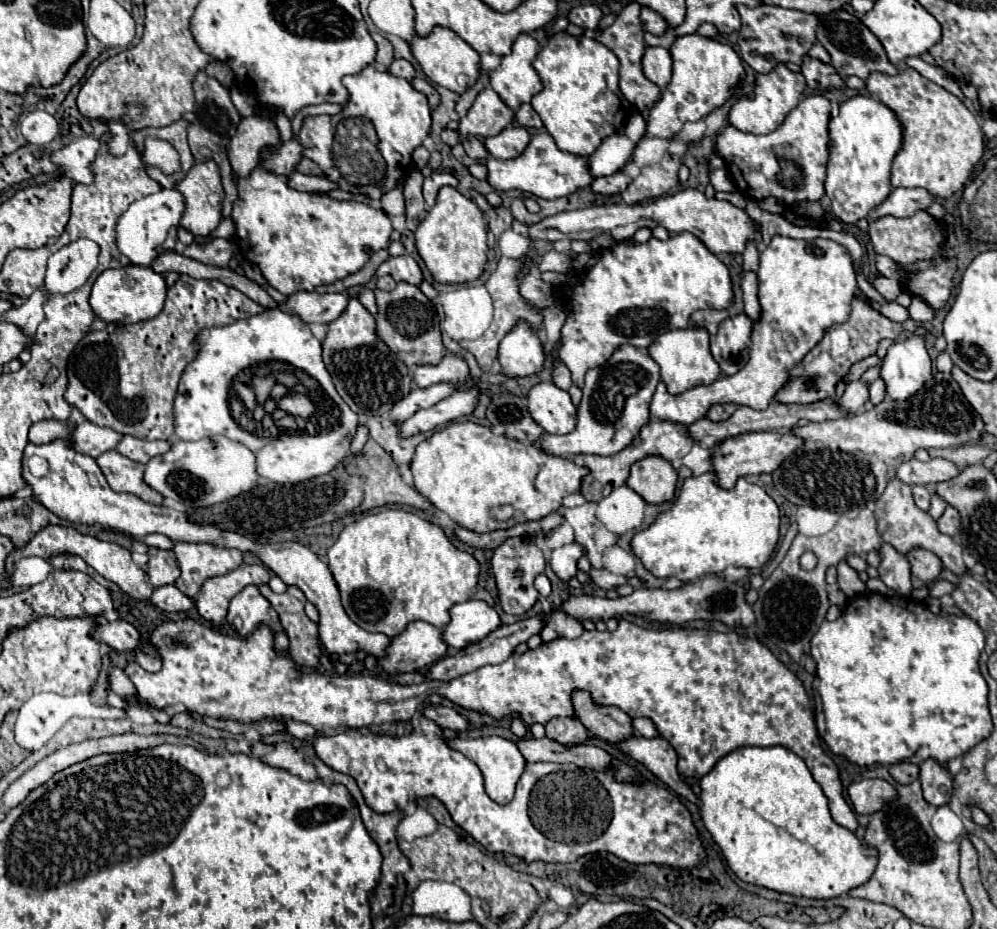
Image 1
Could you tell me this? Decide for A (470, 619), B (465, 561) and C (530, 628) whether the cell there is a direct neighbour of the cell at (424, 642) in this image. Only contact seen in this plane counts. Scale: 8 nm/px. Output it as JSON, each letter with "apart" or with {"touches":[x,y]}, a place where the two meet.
{"A":{"touches":[442,638]},"B":{"touches":[416,620]},"C":{"touches":[435,662]}}

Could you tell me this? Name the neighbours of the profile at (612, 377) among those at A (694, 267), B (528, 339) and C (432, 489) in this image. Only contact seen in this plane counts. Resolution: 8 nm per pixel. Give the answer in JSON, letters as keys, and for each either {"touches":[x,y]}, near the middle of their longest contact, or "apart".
{"A":{"touches":[610,357]},"B":"apart","C":{"touches":[543,450]}}

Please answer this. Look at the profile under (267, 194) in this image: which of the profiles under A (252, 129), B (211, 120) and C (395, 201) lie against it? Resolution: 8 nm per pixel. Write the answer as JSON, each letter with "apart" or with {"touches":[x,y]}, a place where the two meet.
{"A":{"touches":[250,172]},"B":{"touches":[235,199]},"C":{"touches":[383,210]}}

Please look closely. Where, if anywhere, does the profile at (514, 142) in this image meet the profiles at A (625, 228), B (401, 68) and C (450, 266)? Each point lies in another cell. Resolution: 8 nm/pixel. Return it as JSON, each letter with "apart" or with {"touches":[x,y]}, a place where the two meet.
{"A":"apart","B":"apart","C":"apart"}

